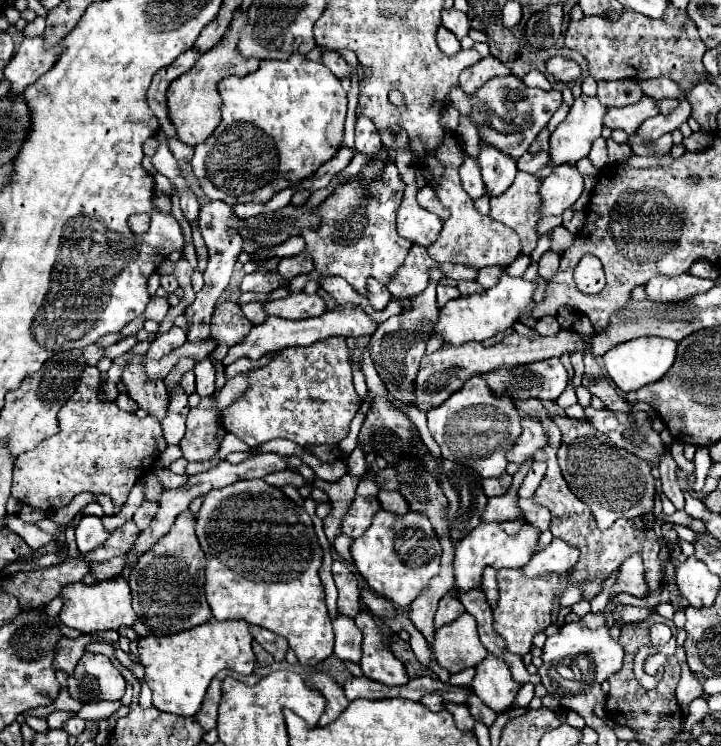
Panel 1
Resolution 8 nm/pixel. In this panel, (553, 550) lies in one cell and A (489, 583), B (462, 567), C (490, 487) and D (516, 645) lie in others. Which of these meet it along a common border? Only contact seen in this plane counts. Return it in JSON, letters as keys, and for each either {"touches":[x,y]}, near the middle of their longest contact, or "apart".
{"A":"apart","B":{"touches":[530,558]},"C":"apart","D":{"touches":[540,574]}}

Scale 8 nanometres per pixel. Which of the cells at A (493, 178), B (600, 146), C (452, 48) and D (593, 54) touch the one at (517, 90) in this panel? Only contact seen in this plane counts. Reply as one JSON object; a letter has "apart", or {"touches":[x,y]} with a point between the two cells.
{"A":{"touches":[499,149]},"B":"apart","C":"apart","D":"apart"}

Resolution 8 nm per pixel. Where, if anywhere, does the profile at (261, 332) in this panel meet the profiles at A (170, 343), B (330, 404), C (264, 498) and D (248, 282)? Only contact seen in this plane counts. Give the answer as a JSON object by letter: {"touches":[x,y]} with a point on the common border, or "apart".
{"A":"apart","B":{"touches":[310,344]},"C":"apart","D":"apart"}

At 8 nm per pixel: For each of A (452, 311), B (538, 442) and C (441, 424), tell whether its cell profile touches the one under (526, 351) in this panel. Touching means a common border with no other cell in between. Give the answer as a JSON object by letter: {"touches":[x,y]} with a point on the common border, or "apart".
{"A":{"touches":[464,342]},"B":"apart","C":{"touches":[454,392]}}

